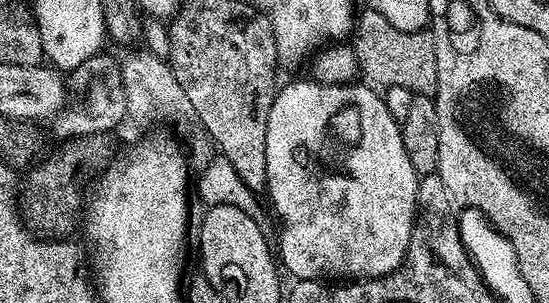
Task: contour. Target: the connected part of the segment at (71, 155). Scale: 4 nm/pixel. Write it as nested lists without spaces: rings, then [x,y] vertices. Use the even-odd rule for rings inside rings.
[[[111,133],[76,137],[60,144],[63,146],[56,153],[48,152],[42,160],[26,170],[27,182],[21,185],[21,216],[23,224],[32,233],[44,239],[63,239],[70,234],[67,232],[74,225],[76,228],[85,209],[85,194],[93,179],[98,178],[116,160],[113,138]]]

